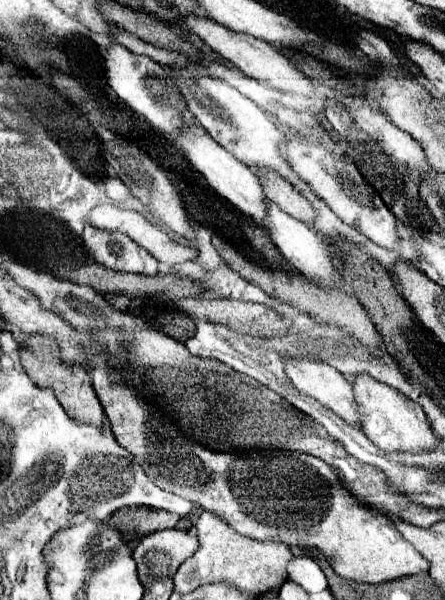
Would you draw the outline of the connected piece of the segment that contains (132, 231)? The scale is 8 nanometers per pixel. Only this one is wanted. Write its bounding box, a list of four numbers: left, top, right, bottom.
[85,204,197,266]

